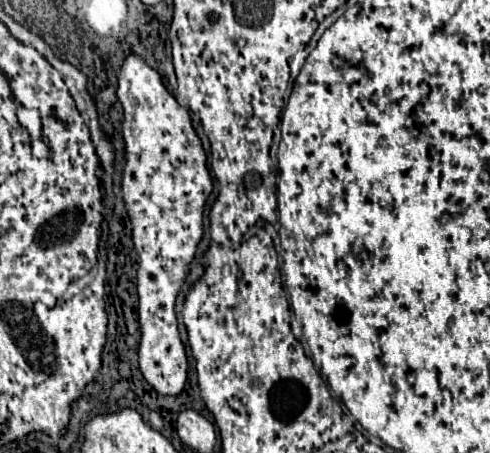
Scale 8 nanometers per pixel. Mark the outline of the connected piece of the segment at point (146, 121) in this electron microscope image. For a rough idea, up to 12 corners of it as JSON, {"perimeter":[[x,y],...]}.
{"perimeter":[[125,59],[139,369],[177,395],[175,297],[213,183],[189,113]]}

